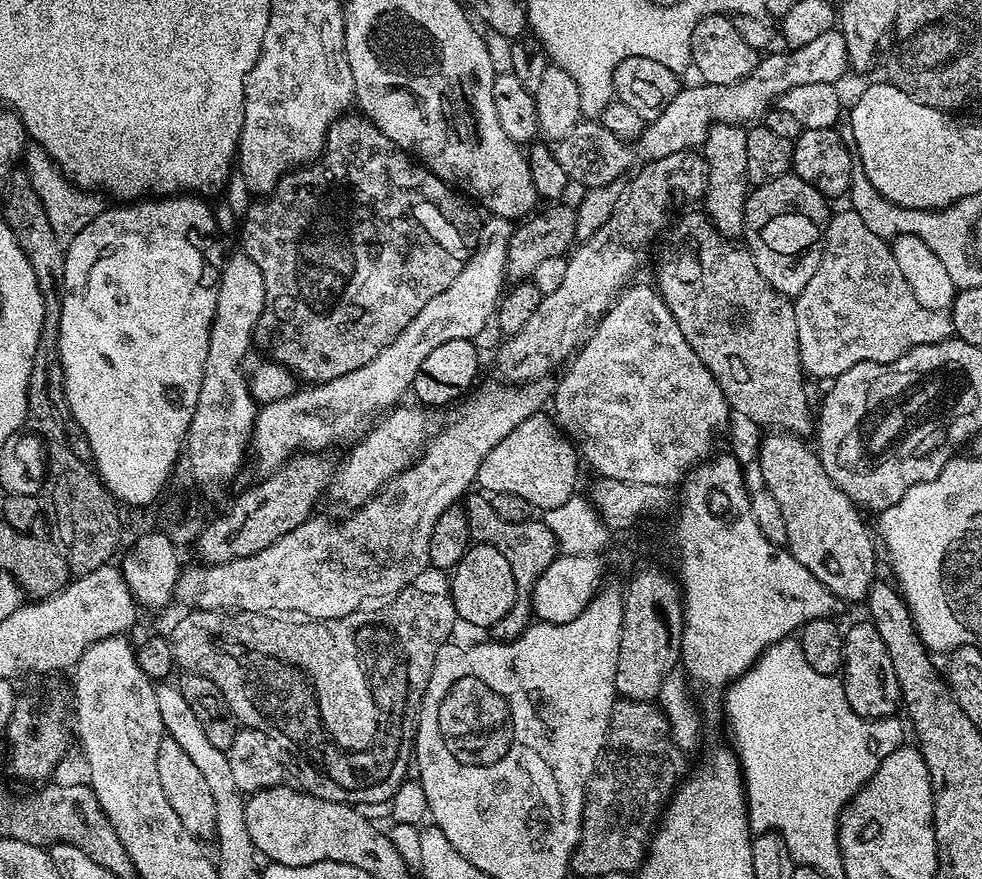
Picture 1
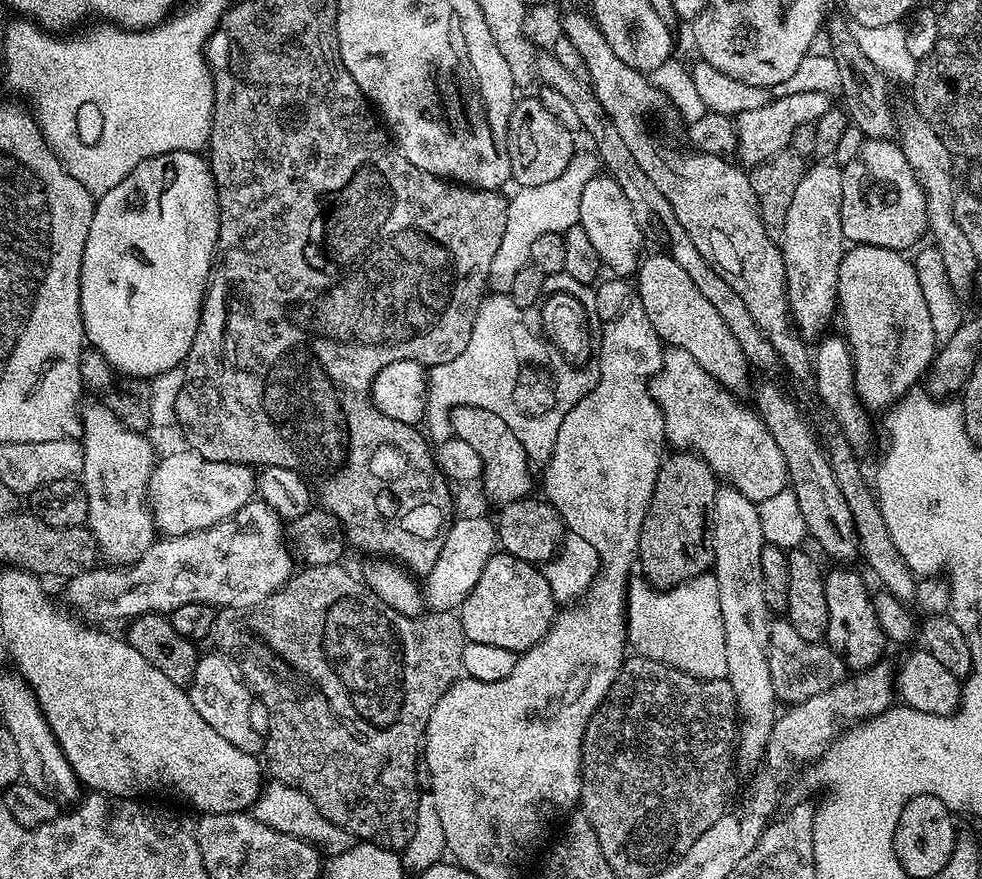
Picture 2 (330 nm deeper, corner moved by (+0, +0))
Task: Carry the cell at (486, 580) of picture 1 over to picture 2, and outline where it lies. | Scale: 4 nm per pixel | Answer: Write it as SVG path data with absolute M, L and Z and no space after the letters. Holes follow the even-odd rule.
M493 554L458 609L463 639L469 644L498 646L523 654L548 633L558 604L537 565L513 556Z

